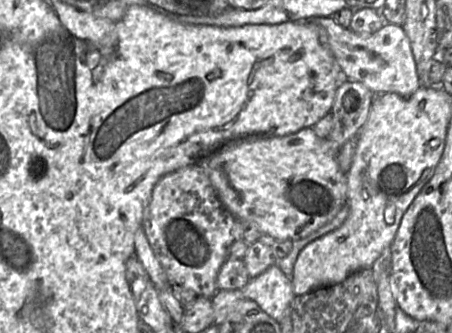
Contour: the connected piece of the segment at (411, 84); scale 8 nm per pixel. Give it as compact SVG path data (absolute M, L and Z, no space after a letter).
M332 17L307 18L306 20L309 20L309 21L292 21L292 22L314 22L318 26L319 37L320 37L321 42L327 46L327 48L329 49L329 51L335 58L336 62L338 63L342 72L345 74L348 80L362 83L364 86L369 88L374 94L383 94L383 93L393 92L393 93L399 94L400 96L410 96L422 86L418 73L417 73L417 67L416 67L415 59L413 56L410 40L401 26L395 25L395 24L386 24L380 30L378 30L377 32L373 34L357 34L348 28L345 29L341 27L340 25L338 25Z

